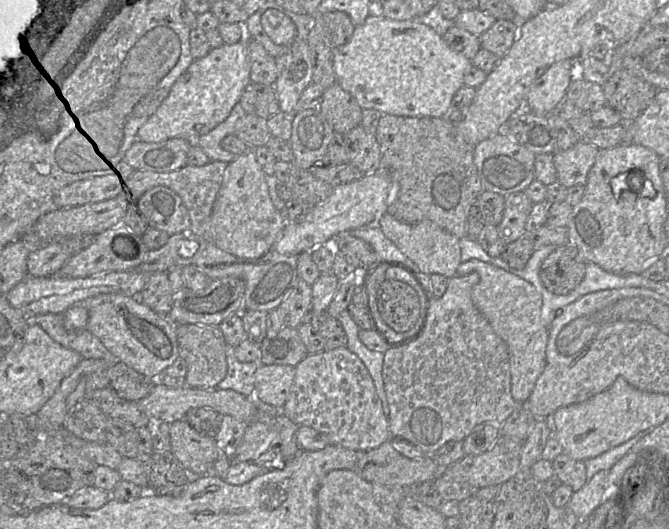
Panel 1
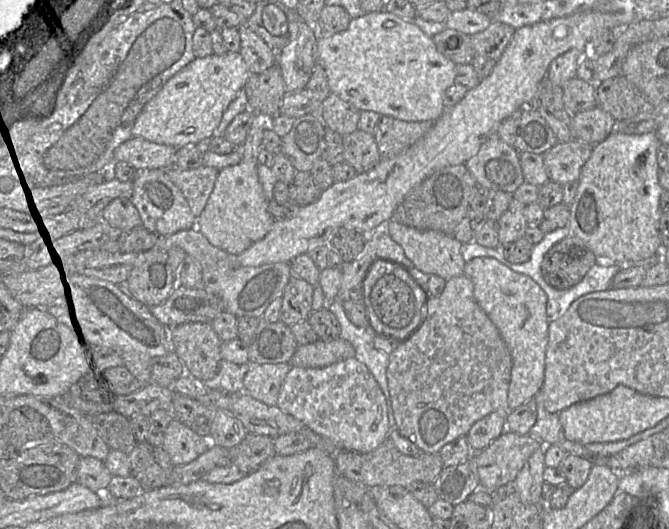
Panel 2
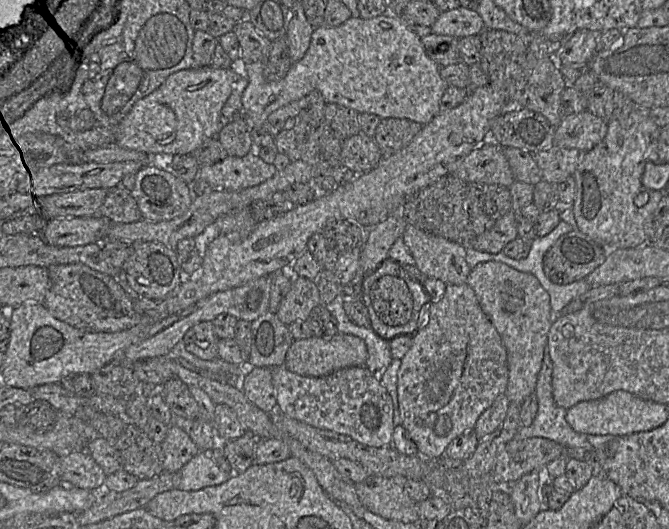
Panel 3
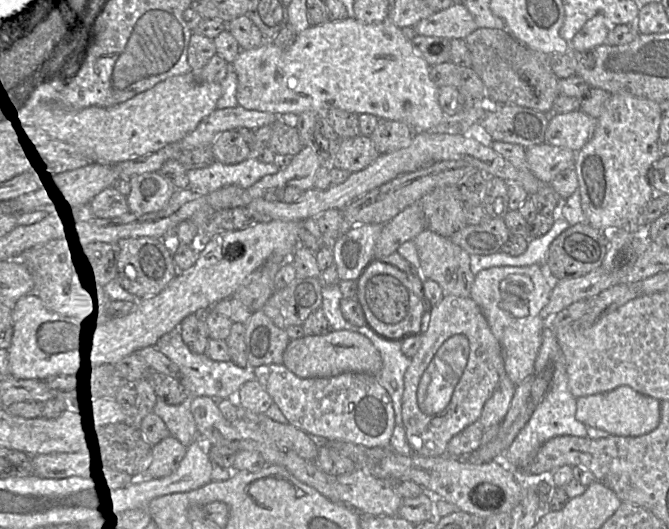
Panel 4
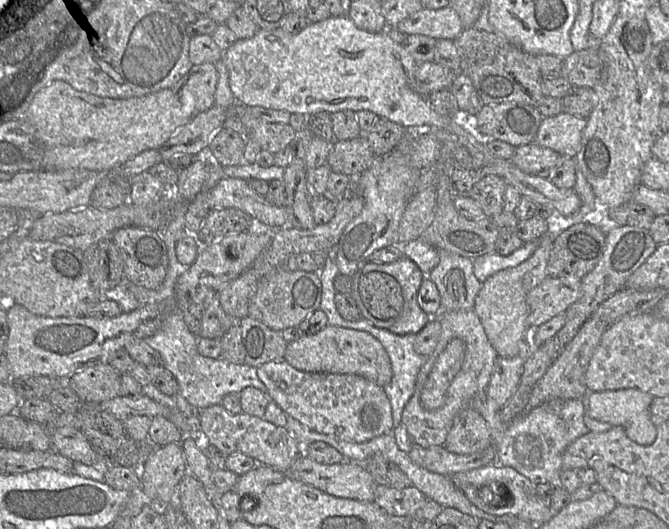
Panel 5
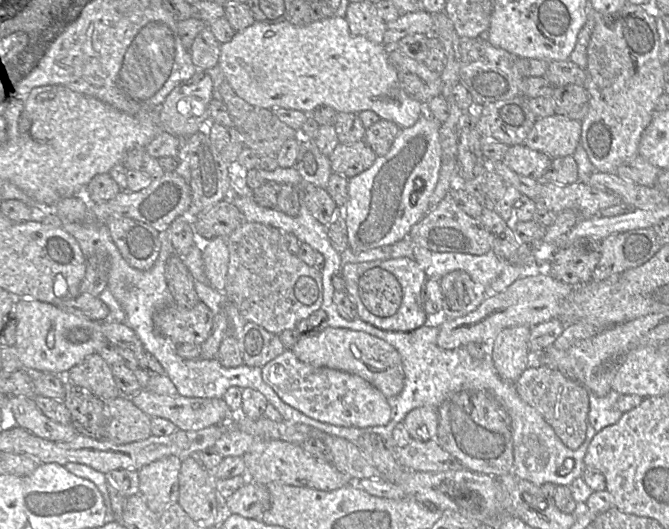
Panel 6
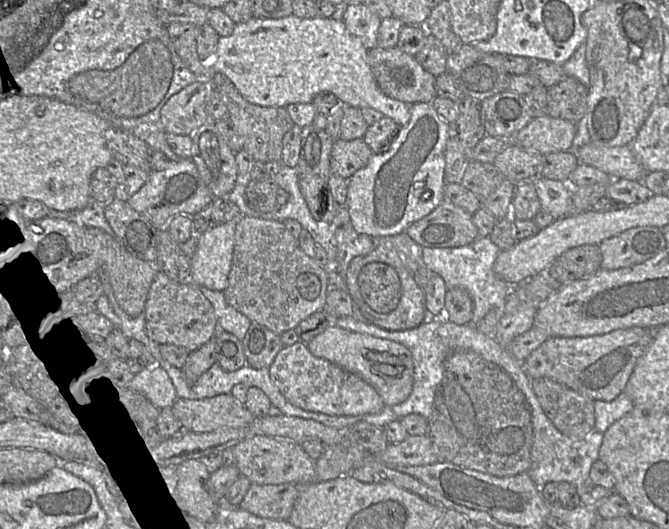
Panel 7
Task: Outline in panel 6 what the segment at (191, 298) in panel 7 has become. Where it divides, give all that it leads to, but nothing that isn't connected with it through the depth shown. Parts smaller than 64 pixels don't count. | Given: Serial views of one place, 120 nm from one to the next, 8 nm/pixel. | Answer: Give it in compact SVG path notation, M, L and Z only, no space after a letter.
M203 302L193 308L169 304L157 309L153 314L153 324L157 332L178 344L201 345L208 337L214 315Z

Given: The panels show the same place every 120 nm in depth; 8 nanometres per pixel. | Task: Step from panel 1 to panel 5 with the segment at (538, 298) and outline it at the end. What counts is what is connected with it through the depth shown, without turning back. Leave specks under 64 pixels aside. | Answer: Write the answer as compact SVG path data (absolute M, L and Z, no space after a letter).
M557 222L549 223L548 231L539 239L536 250L526 261L516 267L496 272L481 284L473 309L499 357L519 356L527 359L534 348L527 323L529 308L526 298L532 289L548 277L547 264L550 251L555 238L562 231L562 225Z

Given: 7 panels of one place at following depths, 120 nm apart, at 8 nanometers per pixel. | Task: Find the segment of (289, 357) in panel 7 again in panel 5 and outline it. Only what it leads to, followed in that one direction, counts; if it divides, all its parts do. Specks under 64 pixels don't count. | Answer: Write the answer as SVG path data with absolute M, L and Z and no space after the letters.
M284 359L257 367L267 396L284 413L316 432L363 443L394 429L392 408L384 387L356 374L300 371Z

